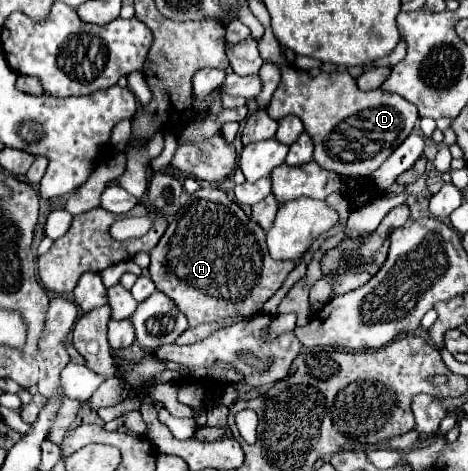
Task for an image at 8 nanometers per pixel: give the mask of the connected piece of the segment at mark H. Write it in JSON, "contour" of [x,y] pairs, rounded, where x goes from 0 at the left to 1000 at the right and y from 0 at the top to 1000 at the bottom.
{"contour":[[[427,399],[402,416],[402,429],[385,442],[385,450],[376,450],[376,459],[368,459],[350,501],[321,535],[321,552],[325,599],[342,620],[368,633],[385,662],[393,662],[406,696],[436,684],[479,684],[483,675],[526,671],[556,658],[632,565],[624,552],[594,556],[577,548],[564,488],[466,399]]]}

